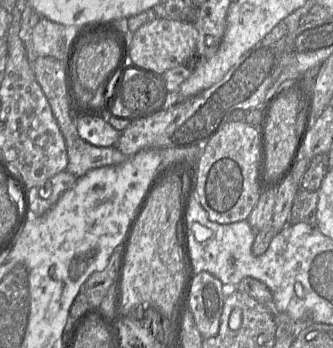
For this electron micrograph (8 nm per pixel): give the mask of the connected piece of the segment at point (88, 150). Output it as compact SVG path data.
M84 139L74 141L67 146L68 165L66 171L77 178L84 176L89 171L104 167L119 165L128 157L115 147L94 146Z

